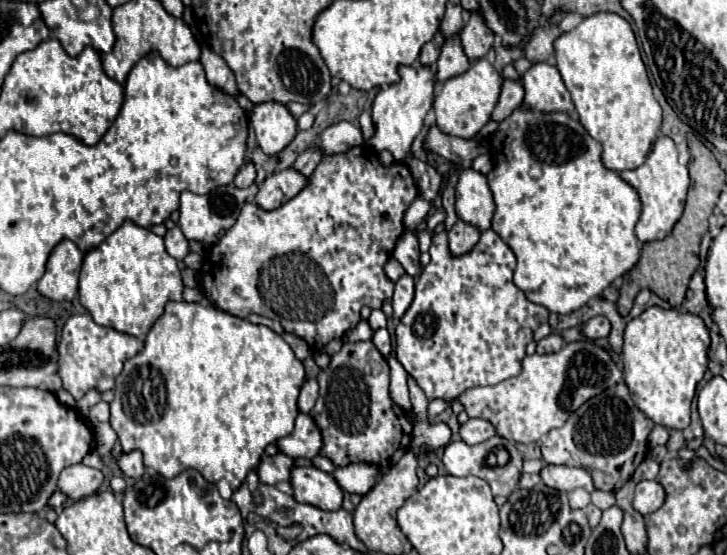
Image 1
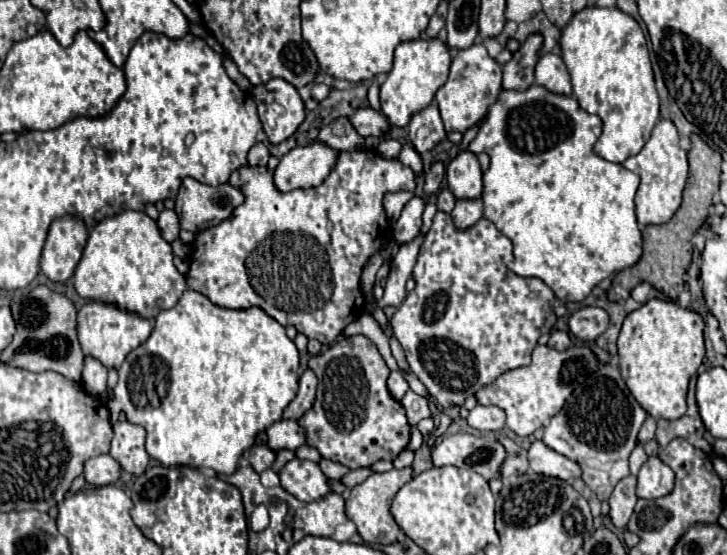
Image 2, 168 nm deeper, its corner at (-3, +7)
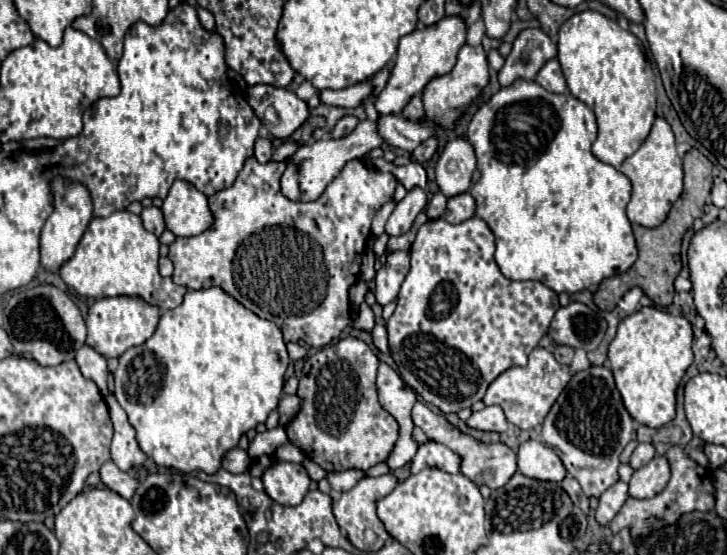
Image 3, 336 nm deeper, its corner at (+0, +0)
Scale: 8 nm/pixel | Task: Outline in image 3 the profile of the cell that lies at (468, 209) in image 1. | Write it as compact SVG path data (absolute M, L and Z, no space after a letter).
M466 138L448 140L446 146L442 148L438 160L436 160L436 182L442 190L442 194L450 198L450 196L466 192L470 188L470 178L472 178L474 168L476 168L476 154L474 154L472 144L468 144Z

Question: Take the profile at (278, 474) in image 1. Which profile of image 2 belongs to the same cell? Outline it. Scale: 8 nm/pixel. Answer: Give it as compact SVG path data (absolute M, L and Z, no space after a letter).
M253 445L251 449L245 451L245 459L251 463L251 467L257 473L263 473L265 469L269 469L275 461L275 451L271 451L267 445Z

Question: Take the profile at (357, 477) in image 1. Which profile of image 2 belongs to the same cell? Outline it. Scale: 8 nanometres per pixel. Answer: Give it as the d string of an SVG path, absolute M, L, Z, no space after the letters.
M321 459L319 467L321 467L321 471L323 471L329 479L335 479L335 481L341 481L341 479L349 473L349 469L347 469L345 465L339 465L339 463L327 461L327 459Z

